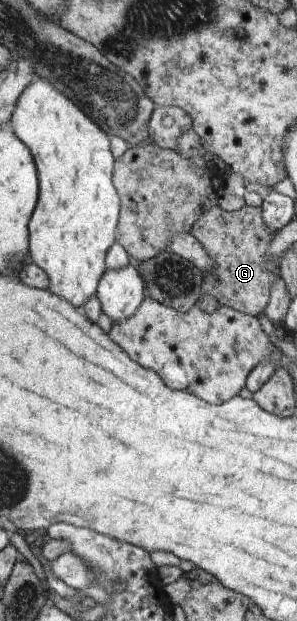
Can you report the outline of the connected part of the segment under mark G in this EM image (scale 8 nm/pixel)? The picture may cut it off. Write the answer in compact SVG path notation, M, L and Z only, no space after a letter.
M242 206L227 212L219 207L211 207L192 226L190 233L203 245L206 253L213 259L215 266L210 272L202 272L202 295L212 296L220 306L228 306L239 312L256 316L262 312L270 297L271 283L279 275L280 258L272 260L267 257L267 247L275 233L269 231L260 218L260 206Z

